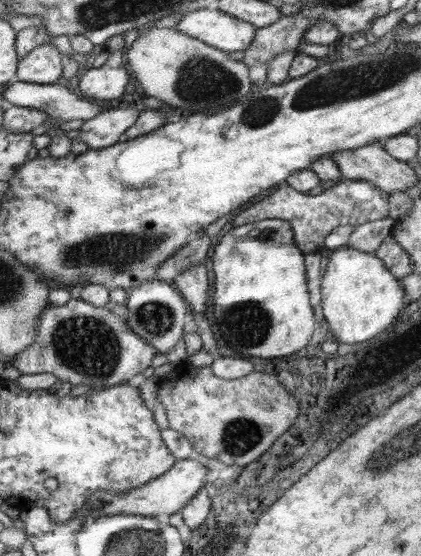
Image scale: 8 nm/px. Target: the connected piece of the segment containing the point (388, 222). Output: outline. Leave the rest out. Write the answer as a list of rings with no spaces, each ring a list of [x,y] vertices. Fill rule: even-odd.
[[[388,217],[383,220],[371,221],[362,225],[357,225],[346,244],[349,248],[361,250],[361,252],[374,253],[381,243],[391,234],[395,220]]]

